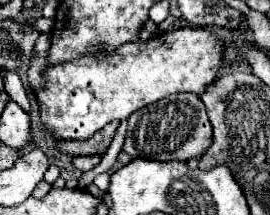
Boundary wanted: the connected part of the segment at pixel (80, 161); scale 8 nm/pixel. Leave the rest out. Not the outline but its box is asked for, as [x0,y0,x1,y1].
[72,156,102,172]

